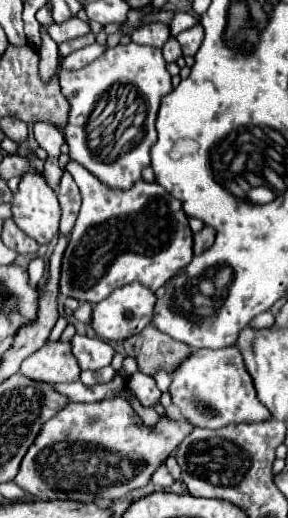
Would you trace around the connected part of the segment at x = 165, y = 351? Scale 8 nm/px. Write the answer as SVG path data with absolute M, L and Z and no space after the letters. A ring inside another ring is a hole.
M151 324L143 330L143 334L135 334L135 338L127 338L123 346L125 346L125 352L133 357L125 358L123 368L117 372L120 376L124 373L132 375L138 371L137 362L141 372L145 374L153 374L159 368L173 372L175 366L179 366L181 360L187 358L187 354L191 352L187 344L173 340L171 336L155 330L155 326Z

